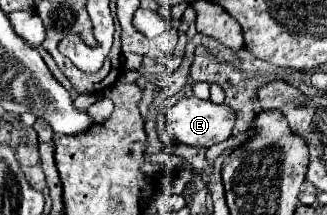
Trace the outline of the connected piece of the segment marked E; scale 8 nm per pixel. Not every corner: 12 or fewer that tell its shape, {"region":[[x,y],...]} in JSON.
{"region":[[184,96],[166,112],[166,132],[196,148],[230,138],[226,104]]}

